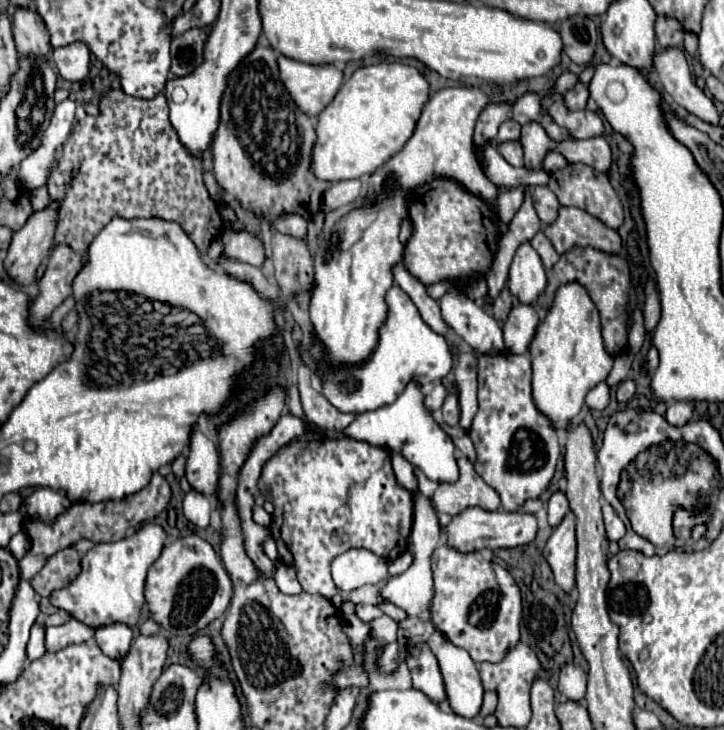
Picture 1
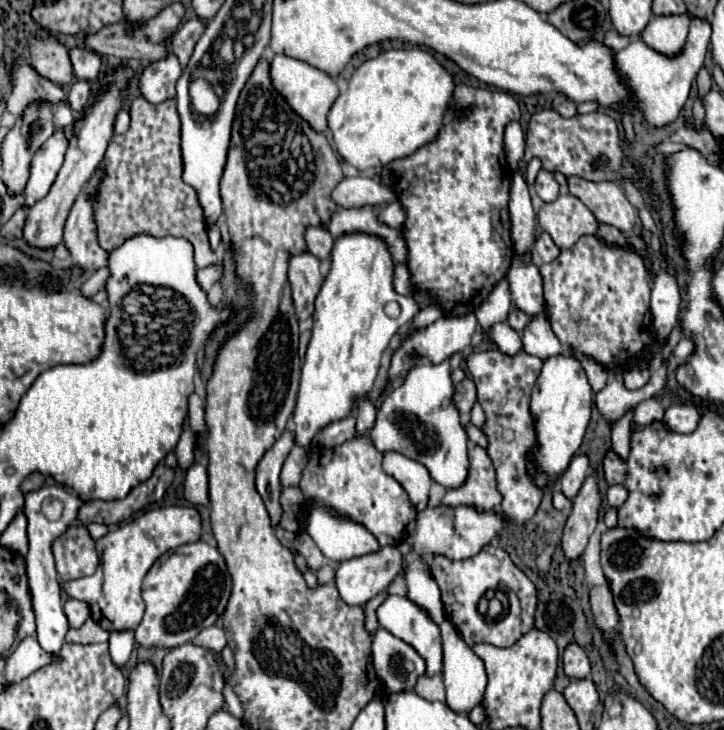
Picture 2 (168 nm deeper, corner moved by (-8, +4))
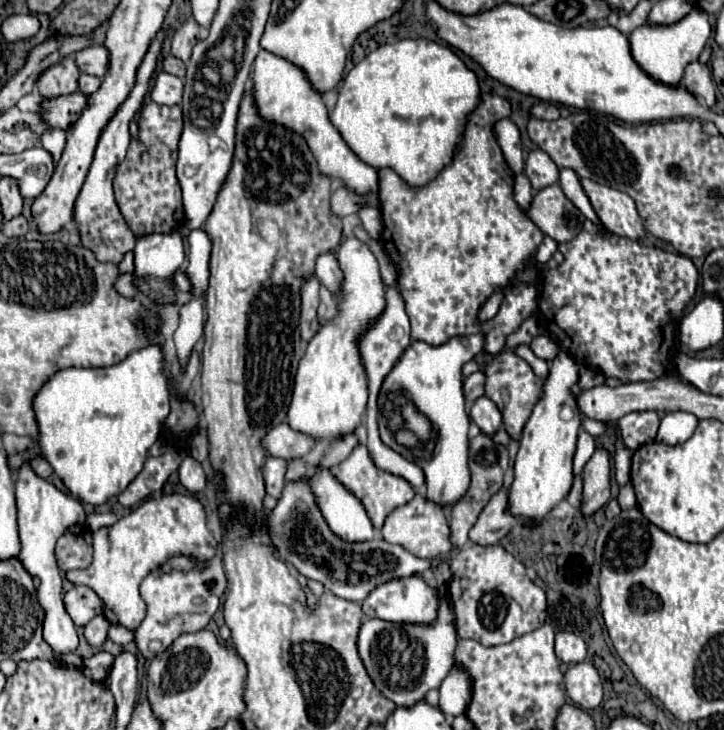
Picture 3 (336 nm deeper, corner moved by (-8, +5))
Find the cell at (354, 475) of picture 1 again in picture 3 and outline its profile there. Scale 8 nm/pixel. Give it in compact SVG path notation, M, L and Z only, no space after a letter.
M357 445L345 461L341 461L335 467L331 467L331 473L365 505L365 509L369 513L369 519L371 519L371 523L373 523L373 527L377 531L381 531L383 521L385 521L385 517L391 511L395 511L397 507L405 505L405 503L409 503L413 499L413 495L415 495L413 487L405 479L401 479L401 477L397 477L393 473L387 473L387 471L381 471L379 467L375 467L375 463L369 457L369 451L367 451L365 445Z

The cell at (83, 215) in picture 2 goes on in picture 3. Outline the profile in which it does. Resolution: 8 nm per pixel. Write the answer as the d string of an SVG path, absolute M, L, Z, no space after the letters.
M159 29L157 35L153 37L151 45L149 45L149 51L145 53L145 57L143 57L143 61L141 61L141 65L137 69L137 79L135 79L135 85L133 85L129 97L125 99L125 103L121 103L121 107L115 111L115 115L103 127L103 131L99 135L95 155L93 155L91 169L89 169L87 179L83 183L83 189L81 189L81 193L79 193L77 201L75 201L75 219L81 225L81 243L85 247L93 249L99 261L119 263L123 259L123 255L135 247L135 241L137 241L135 235L129 231L129 227L125 227L125 219L123 219L123 215L121 215L121 211L119 211L119 207L115 203L113 177L115 177L115 171L117 171L119 163L125 159L125 153L127 153L127 147L129 147L129 141L131 141L129 123L135 119L135 115L141 109L143 99L145 99L145 95L149 91L149 81L151 81L151 75L157 69L157 59L161 55L161 47L163 47L165 37L167 37L167 29Z

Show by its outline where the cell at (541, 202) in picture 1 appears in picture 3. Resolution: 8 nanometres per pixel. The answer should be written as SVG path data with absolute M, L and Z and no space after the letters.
M535 149L529 153L529 157L525 161L525 175L529 177L533 189L537 191L537 189L543 189L547 185L557 183L559 169L545 151Z

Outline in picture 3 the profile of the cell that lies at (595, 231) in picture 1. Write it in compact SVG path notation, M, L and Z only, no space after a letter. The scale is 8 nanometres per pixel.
M557 183L535 191L529 205L529 217L543 235L557 243L571 241L585 221L585 215L565 197Z

